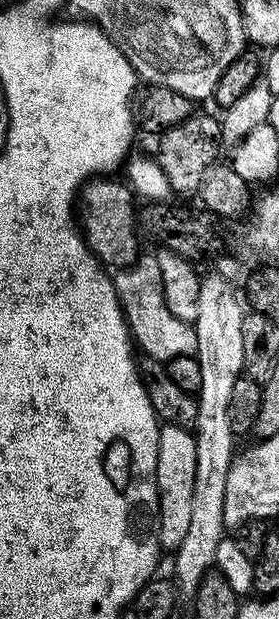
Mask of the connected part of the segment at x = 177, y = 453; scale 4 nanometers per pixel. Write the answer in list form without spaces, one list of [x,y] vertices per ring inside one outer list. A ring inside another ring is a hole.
[[[174,423],[164,424],[159,430],[159,457],[157,458],[157,537],[165,549],[175,549],[183,541],[191,521],[191,500],[195,497],[196,434],[190,428]]]

